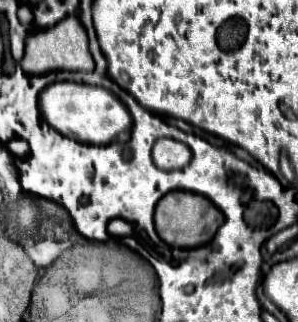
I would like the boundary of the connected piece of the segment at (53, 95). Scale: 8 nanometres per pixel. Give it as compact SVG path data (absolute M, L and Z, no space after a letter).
M51 83L39 93L39 111L43 119L59 133L79 143L107 145L117 133L131 127L131 115L127 107L105 87L85 83Z

